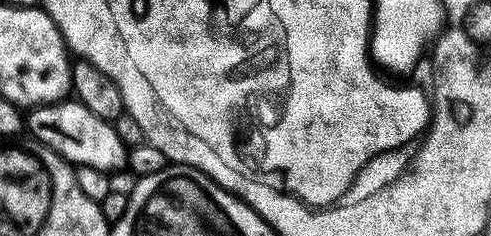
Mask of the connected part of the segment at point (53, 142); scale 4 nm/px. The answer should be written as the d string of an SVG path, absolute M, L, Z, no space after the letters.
M77 100L51 102L48 106L34 107L26 115L25 126L30 137L43 146L57 152L72 166L88 166L108 172L123 170L127 164L128 147L117 136L112 123L101 120L101 116L93 116L89 108L85 108Z

